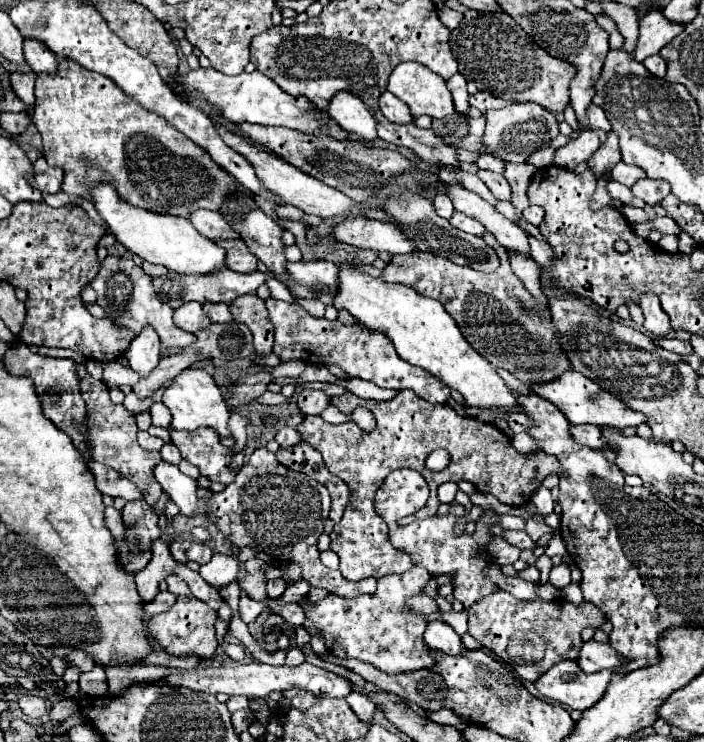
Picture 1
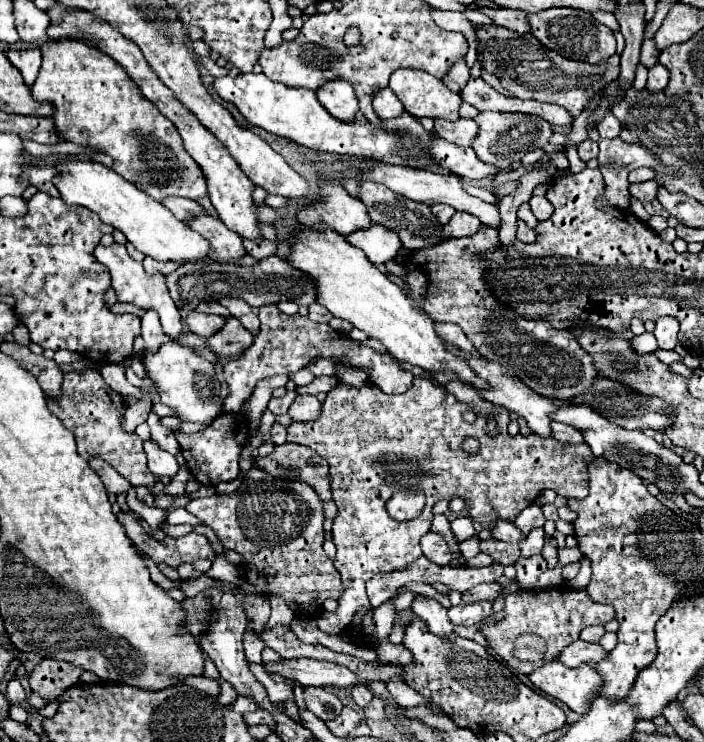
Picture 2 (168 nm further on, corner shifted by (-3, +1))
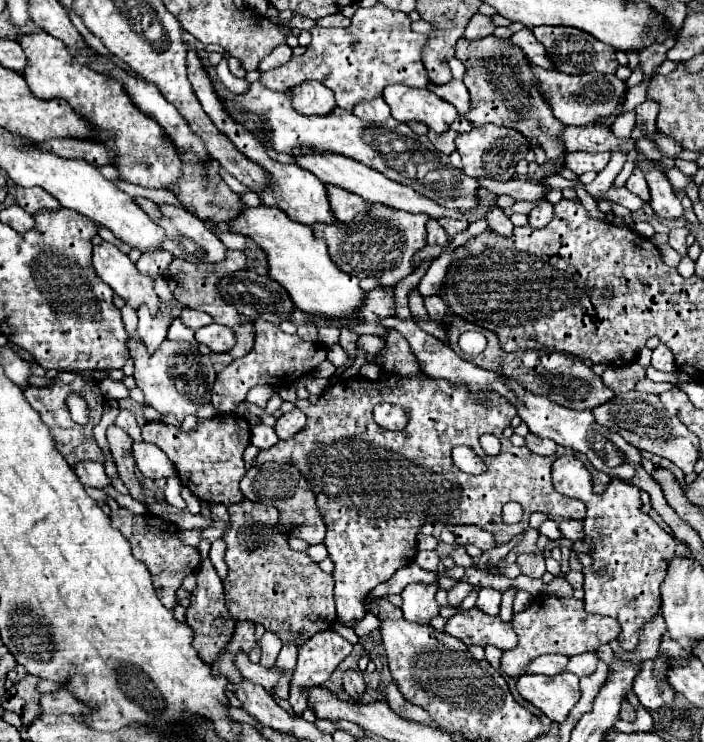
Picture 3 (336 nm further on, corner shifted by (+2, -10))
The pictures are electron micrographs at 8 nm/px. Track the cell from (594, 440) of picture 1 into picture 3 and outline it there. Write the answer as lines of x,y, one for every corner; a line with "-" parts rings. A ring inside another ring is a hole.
534,433
526,435
526,445
530,447
530,451
534,451
538,455
554,455
558,449
558,443
554,443
552,439
540,439

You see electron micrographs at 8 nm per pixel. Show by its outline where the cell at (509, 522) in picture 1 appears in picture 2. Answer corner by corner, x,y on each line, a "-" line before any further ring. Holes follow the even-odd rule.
535,528
531,530
531,534
520,544
520,552
523,558
531,558
536,554
541,554
544,547
546,534
543,528

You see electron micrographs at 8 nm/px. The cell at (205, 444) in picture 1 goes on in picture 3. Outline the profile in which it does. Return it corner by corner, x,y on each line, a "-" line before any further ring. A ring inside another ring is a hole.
218,415
214,419
200,421
198,431
184,433
176,427
168,427
160,421
146,423
142,427
142,439
146,443
158,445
168,459
174,463
180,483
188,487
198,499
206,503
222,503
232,505
242,501
240,493
240,479
246,473
244,467
244,449
250,443
250,423
240,415

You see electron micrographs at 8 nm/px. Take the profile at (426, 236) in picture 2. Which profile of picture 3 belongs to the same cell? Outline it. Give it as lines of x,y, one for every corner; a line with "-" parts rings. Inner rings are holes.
326,185
326,191
328,191
328,197
330,197
330,207
332,207
336,219
342,221
342,223
354,221
356,215
366,213
372,207
372,203
362,201
358,195
350,193
346,189
340,189
336,185

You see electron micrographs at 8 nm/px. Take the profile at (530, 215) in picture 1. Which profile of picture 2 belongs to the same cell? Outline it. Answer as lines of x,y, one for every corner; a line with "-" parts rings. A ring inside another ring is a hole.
533,196
533,198
529,200
529,204
531,204
531,210
533,210
533,214
537,216
537,220
547,220
547,218
551,218
553,206
551,206
551,202
549,202
545,196

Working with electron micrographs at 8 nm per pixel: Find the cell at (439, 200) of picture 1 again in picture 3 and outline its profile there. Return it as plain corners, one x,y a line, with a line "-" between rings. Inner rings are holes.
428,219
426,223
426,233
428,233
428,243
430,245
436,245
436,243
446,243
448,241
448,235
444,231
444,227
436,221
436,219

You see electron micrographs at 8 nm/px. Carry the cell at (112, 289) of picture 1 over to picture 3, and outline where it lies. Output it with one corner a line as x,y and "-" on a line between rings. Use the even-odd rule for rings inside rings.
106,241
94,247
92,265
96,275
108,283
112,291
126,301
126,305
132,309
146,305
152,315
160,311
162,303
154,291
154,281
148,275
142,275
130,257
124,255
118,247

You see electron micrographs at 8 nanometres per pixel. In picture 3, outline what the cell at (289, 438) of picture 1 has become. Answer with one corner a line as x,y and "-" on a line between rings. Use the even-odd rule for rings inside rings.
262,423
252,427
252,445
256,445
258,449
270,449
278,443
278,435
274,431
274,427
266,427

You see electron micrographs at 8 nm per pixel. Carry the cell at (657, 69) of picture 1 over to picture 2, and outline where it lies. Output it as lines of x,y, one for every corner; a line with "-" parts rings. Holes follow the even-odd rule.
655,64
651,70
649,70
649,80
647,80
647,90
651,94
657,94
657,92
663,92
665,86
669,82
669,74
667,74
667,68
661,68
661,64

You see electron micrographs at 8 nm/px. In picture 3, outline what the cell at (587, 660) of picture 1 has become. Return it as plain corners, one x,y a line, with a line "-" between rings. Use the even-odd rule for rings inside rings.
540,655
538,659
534,659
530,665
528,665
528,673
540,673
540,675
558,675
566,669
570,657
566,655

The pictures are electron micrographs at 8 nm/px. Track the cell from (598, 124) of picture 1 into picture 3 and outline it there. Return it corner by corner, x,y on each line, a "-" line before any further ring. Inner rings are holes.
586,151
567,153
564,164
570,171
574,171
576,175
582,175
586,171
602,171
606,167
606,163
610,161
610,153
589,153

